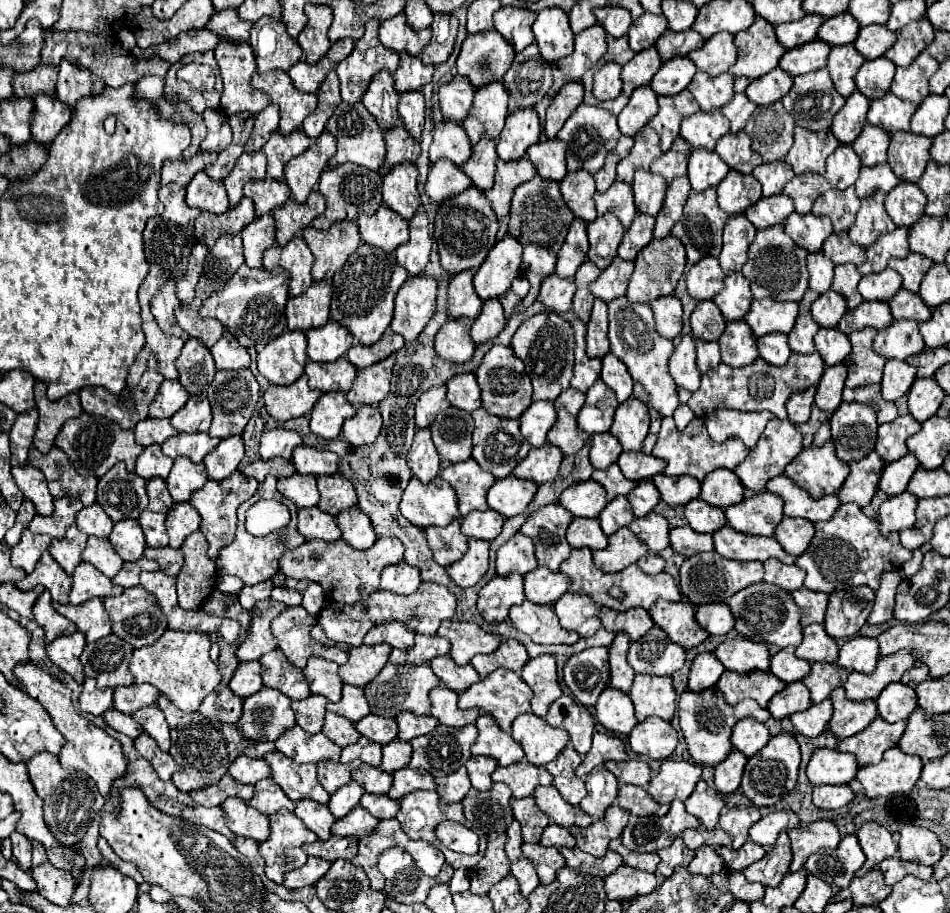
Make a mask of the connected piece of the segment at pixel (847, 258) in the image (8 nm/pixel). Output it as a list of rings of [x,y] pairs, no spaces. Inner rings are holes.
[[[832,233],[824,245],[822,251],[834,261],[834,265],[842,265],[842,263],[854,263],[860,265],[866,259],[866,249],[852,243],[848,233]]]

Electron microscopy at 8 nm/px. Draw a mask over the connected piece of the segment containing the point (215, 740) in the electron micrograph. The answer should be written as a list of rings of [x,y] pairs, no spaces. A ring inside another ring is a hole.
[[[166,695],[158,697],[158,707],[162,709],[162,713],[166,715],[166,721],[170,725],[170,733],[172,733],[170,755],[180,765],[180,771],[172,775],[172,781],[180,791],[188,793],[194,789],[204,789],[204,787],[220,781],[220,777],[228,771],[228,763],[240,755],[260,759],[268,751],[274,749],[274,743],[270,743],[270,741],[256,743],[252,739],[242,737],[240,731],[236,729],[236,725],[214,723],[214,721],[206,719],[202,713],[190,713],[190,715],[182,713]]]

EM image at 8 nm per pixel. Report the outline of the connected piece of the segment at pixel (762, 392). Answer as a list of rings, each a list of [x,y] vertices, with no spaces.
[[[818,351],[810,355],[796,355],[792,353],[788,363],[782,367],[774,367],[758,357],[754,363],[746,367],[730,367],[720,363],[718,367],[706,371],[702,375],[702,385],[698,391],[692,393],[688,405],[696,413],[696,417],[706,417],[716,409],[736,409],[736,411],[770,411],[778,419],[786,419],[786,401],[794,391],[806,389],[820,381],[824,373],[824,361],[820,359]]]

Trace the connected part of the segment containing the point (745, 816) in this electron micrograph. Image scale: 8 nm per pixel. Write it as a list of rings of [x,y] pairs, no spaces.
[[[734,807],[720,815],[720,827],[734,839],[732,847],[740,849],[748,839],[748,829],[760,819],[758,807]]]

